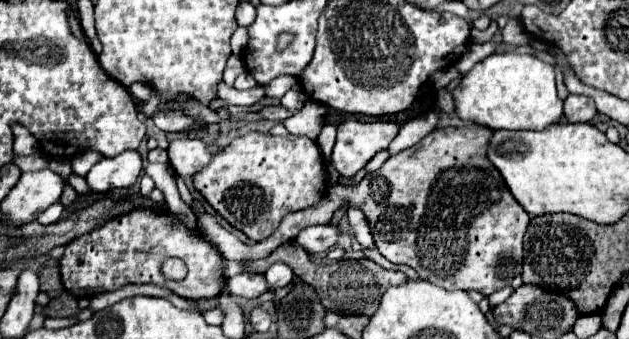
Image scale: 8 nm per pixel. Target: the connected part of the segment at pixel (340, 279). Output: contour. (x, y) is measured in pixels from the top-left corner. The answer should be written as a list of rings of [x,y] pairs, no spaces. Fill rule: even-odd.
[[[287,242],[287,244],[279,246],[279,250],[271,252],[267,258],[243,260],[243,268],[245,268],[245,272],[255,274],[255,272],[265,272],[275,262],[283,262],[283,264],[291,266],[291,270],[297,278],[301,278],[303,282],[311,284],[317,290],[325,310],[331,310],[331,312],[337,312],[337,314],[373,316],[379,308],[381,296],[385,294],[385,290],[389,286],[399,286],[399,284],[405,282],[403,272],[385,270],[385,268],[381,268],[379,264],[375,264],[367,258],[363,258],[363,260],[339,260],[339,262],[333,262],[333,264],[315,264],[315,262],[311,262],[309,254],[297,242]]]

